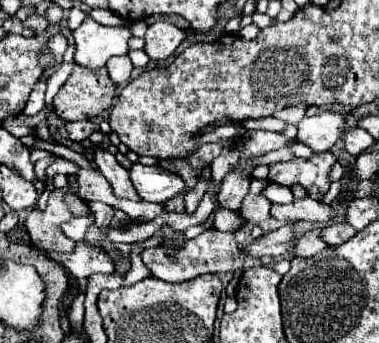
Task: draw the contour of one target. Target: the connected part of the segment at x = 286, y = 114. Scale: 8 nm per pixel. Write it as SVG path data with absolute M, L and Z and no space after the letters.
M298 105L298 107L286 107L282 111L276 111L274 117L280 119L280 121L286 121L286 123L294 123L296 125L304 117L304 113L306 113L306 107L304 105Z

